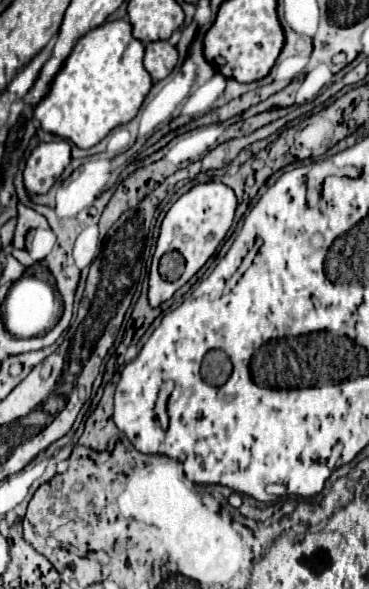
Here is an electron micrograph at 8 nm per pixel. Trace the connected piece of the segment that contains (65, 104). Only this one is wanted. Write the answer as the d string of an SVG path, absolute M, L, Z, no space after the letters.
M114 20L90 30L76 42L48 96L36 106L34 116L40 120L42 130L72 140L78 148L90 148L112 128L130 122L150 88L152 78L144 70L144 44L132 38L128 20Z

